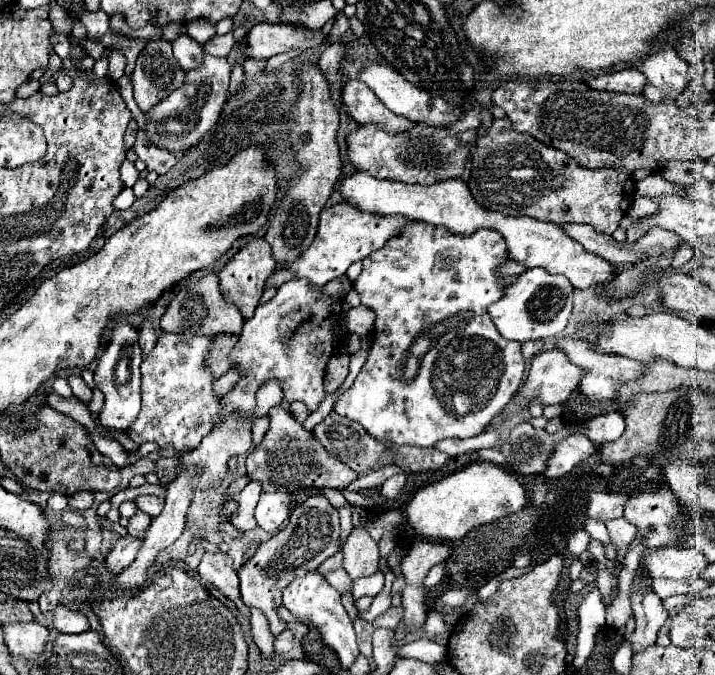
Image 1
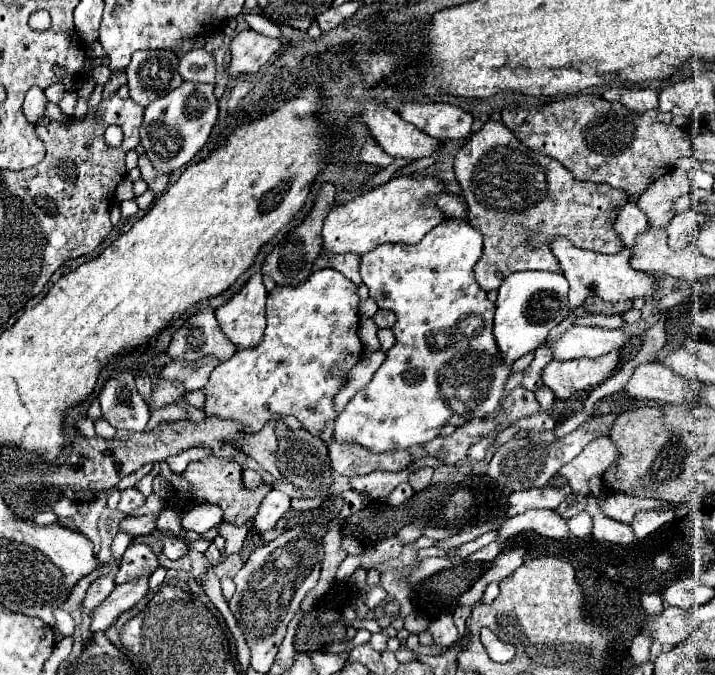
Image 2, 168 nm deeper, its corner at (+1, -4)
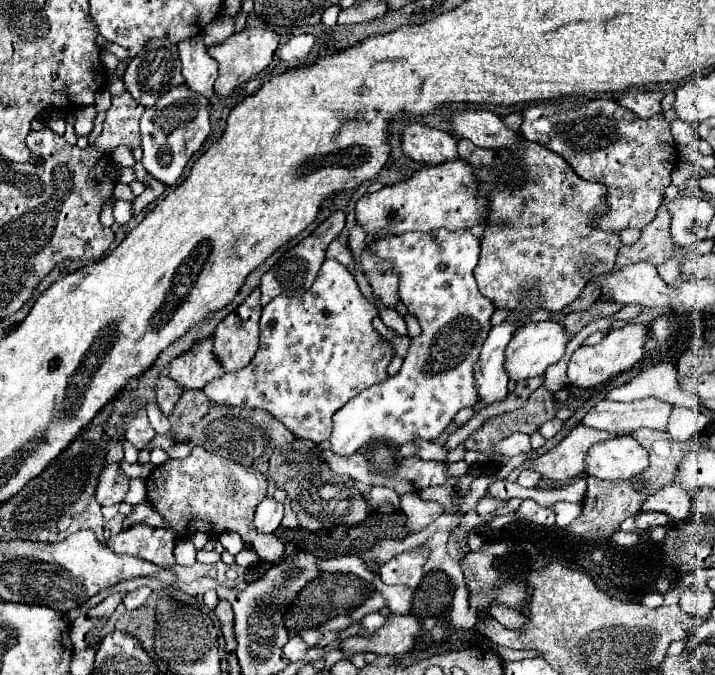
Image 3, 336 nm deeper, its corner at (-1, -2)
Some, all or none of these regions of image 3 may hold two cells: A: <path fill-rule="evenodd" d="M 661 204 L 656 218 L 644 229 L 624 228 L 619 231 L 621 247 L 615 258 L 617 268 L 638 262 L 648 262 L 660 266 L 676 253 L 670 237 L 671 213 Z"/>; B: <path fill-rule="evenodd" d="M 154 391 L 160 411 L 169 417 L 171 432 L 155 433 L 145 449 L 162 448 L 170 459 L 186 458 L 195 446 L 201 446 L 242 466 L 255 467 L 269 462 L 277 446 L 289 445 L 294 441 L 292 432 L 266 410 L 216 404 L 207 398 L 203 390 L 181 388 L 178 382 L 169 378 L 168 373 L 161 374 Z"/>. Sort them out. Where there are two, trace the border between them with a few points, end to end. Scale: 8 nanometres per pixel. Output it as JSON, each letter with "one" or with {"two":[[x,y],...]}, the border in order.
{"A":{"two":[[641,229],[640,235],[634,243],[621,245]]},"B":{"two":[[183,389],[176,403],[169,416]]}}

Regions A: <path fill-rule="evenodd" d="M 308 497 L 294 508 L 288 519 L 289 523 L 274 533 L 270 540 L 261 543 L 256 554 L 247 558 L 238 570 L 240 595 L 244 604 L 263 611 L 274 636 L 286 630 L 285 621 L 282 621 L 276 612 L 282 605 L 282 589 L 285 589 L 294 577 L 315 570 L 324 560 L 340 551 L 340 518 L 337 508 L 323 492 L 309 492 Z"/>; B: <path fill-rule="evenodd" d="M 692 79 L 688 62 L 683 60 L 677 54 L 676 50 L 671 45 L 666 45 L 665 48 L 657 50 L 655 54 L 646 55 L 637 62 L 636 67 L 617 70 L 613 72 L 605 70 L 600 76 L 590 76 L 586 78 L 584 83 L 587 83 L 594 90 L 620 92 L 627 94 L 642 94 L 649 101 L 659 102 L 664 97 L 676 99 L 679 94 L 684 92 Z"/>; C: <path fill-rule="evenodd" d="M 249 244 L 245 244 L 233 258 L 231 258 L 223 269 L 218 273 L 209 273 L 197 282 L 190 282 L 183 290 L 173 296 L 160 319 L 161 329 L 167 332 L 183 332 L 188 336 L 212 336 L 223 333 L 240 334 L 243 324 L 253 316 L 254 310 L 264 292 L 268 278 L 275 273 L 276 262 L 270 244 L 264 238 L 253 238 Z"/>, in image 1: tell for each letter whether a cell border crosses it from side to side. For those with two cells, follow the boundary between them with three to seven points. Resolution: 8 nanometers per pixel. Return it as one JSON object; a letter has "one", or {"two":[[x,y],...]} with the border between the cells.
{"A":"one","B":{"two":[[636,67],[645,79],[642,92]]},"C":{"two":[[217,274],[219,286],[223,294],[246,320]]}}

